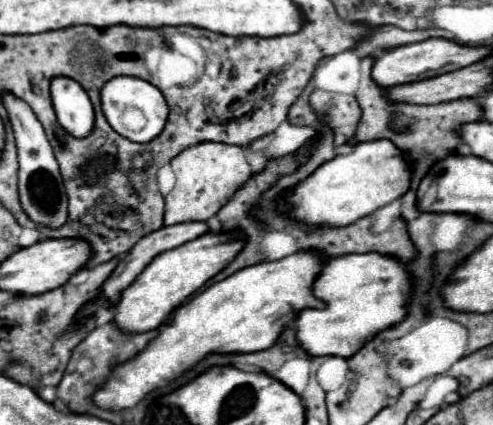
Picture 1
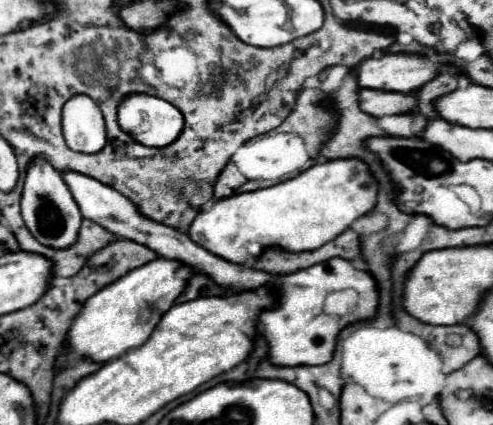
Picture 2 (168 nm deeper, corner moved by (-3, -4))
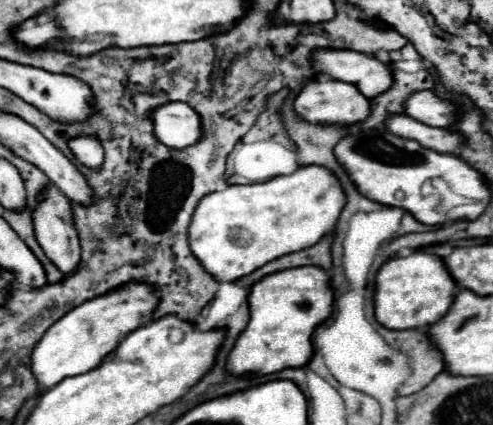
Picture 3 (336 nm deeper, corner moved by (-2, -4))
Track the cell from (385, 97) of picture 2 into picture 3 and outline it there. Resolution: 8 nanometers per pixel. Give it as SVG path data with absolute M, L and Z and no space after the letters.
M313 77L297 93L293 101L293 109L303 121L313 125L353 125L369 115L369 99L363 97L357 91L357 87L351 87L351 83L339 83L327 77L323 79Z

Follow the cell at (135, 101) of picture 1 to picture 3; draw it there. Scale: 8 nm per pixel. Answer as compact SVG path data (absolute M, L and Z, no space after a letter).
M167 103L153 111L155 137L171 149L195 145L201 135L201 117L187 103Z

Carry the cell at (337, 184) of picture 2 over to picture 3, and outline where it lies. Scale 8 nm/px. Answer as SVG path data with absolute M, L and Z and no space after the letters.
M315 165L299 167L299 171L291 175L279 175L279 179L269 179L265 183L229 185L225 191L205 195L195 207L189 223L189 247L195 259L199 259L201 267L215 281L237 281L281 255L315 245L335 227L343 207L345 195L339 187L339 181L335 179L335 175L331 175L331 171Z

